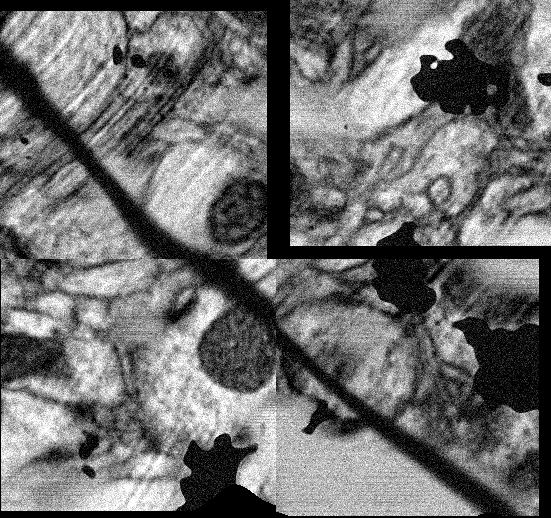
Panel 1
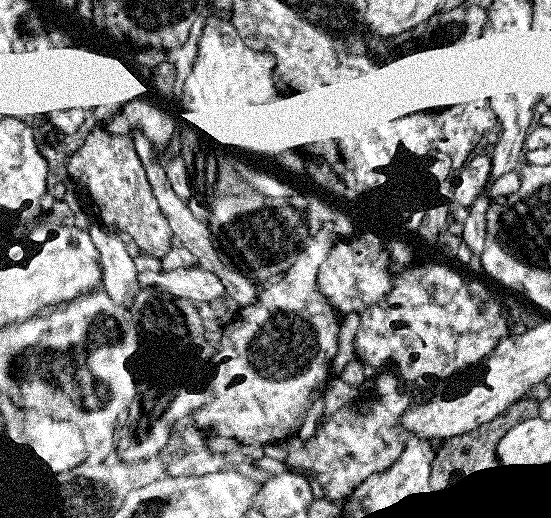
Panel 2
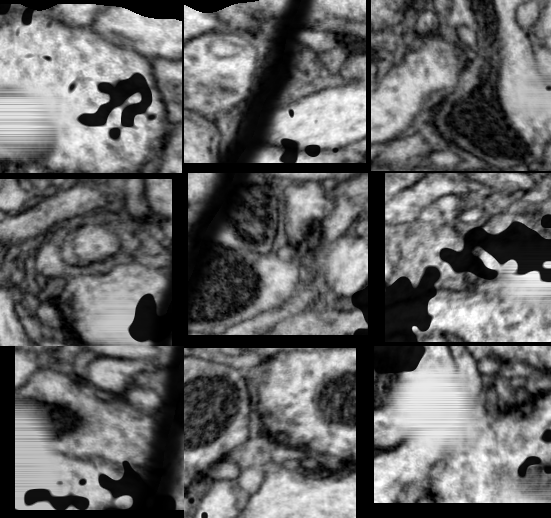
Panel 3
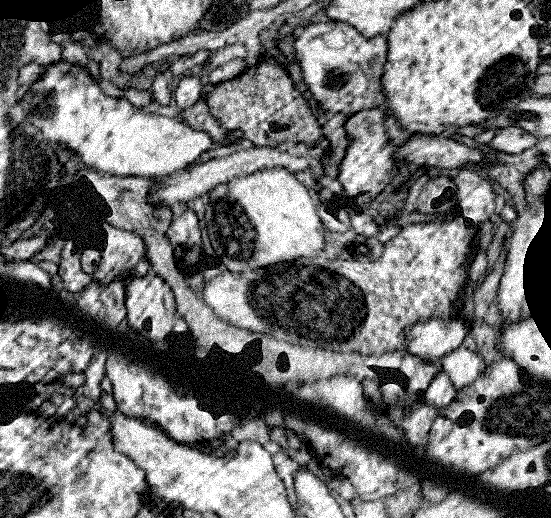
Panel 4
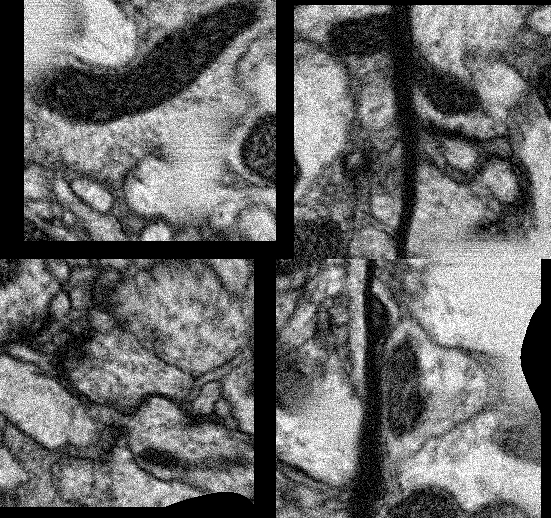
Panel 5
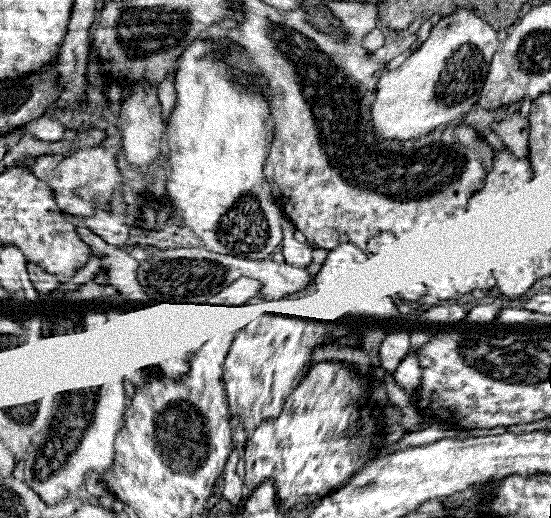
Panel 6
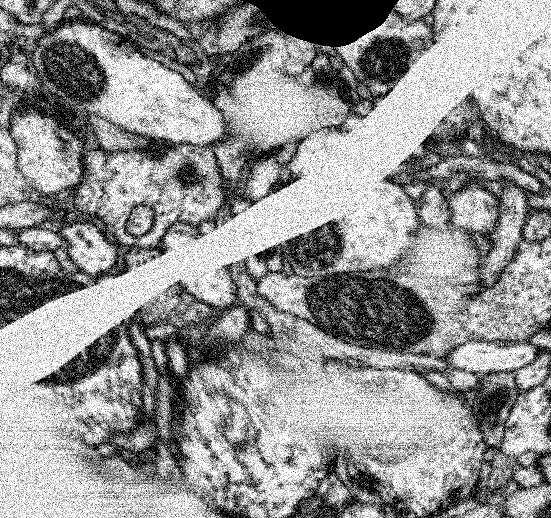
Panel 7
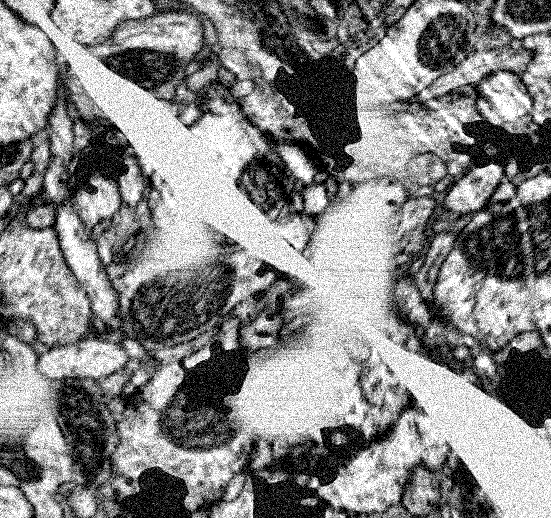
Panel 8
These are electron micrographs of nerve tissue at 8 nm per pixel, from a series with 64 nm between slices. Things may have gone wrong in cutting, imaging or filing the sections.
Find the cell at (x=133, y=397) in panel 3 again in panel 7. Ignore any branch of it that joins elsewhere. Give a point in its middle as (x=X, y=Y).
(x=529, y=376)

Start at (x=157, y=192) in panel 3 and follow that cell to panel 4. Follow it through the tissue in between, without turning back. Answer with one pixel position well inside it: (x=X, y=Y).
(x=367, y=171)

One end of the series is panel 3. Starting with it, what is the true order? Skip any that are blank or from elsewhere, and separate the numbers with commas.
3, 4, 1, 7, 8, 2, 6, 5

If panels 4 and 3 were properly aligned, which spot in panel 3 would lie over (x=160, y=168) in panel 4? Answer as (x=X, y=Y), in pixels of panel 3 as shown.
(x=333, y=138)

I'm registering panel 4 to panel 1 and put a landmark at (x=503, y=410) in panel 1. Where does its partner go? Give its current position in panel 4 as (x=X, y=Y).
(x=28, y=424)

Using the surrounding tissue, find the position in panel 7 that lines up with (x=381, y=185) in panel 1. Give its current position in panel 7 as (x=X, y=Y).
(x=201, y=197)

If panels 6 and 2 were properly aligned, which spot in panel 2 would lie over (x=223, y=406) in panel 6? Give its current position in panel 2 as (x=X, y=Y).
(x=319, y=309)

